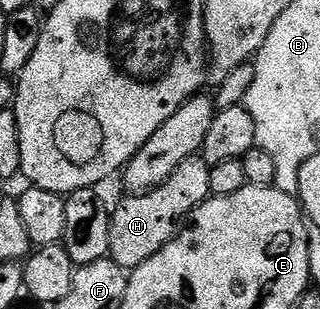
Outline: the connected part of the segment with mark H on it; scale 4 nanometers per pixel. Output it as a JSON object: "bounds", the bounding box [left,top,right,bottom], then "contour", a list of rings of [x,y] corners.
{"bounds":[108,155,211,270],"contour":[[[200,155],[187,158],[158,188],[150,192],[129,194],[118,208],[111,212],[111,246],[108,259],[120,268],[132,270],[138,268],[147,258],[159,254],[167,242],[171,242],[182,227],[183,221],[204,204],[211,196],[211,165]]]}

